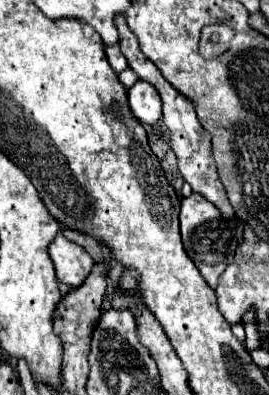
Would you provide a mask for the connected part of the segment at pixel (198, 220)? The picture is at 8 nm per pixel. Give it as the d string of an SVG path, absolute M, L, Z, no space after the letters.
M190 194L188 198L182 198L182 210L180 210L180 230L182 230L182 242L186 254L192 258L204 280L210 288L216 288L216 280L224 272L224 268L234 260L236 252L236 224L222 218L220 210L208 202L202 194Z

